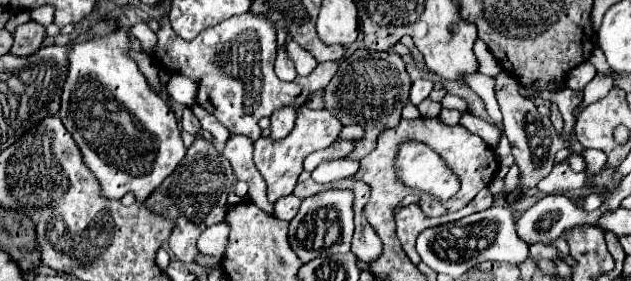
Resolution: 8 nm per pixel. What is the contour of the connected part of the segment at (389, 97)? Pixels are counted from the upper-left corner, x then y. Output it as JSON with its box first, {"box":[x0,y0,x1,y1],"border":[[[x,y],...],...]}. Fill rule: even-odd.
{"box":[324,49,412,161],"border":[[[356,49],[352,55],[342,59],[336,75],[324,87],[324,109],[334,113],[342,125],[364,127],[364,137],[358,139],[358,145],[354,147],[354,153],[350,153],[350,159],[358,161],[366,157],[376,145],[376,135],[400,123],[402,109],[408,103],[410,85],[412,83],[400,55],[388,51]]]}

